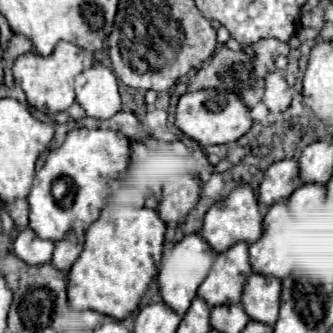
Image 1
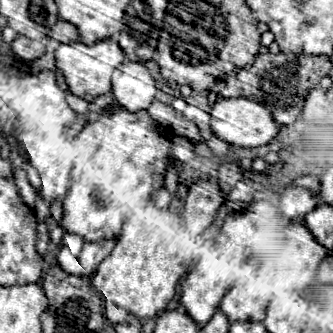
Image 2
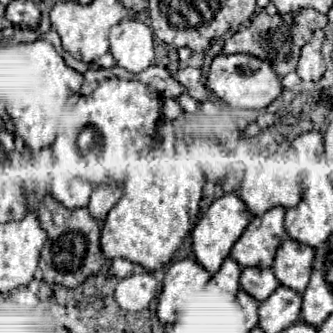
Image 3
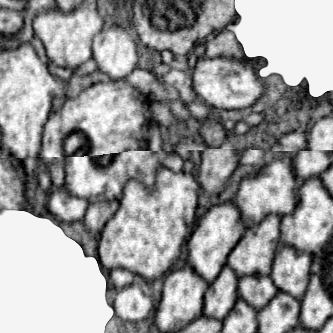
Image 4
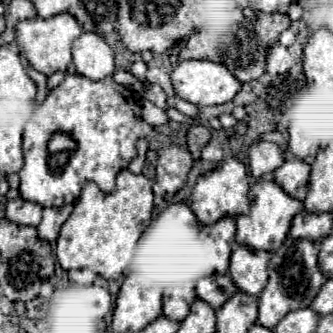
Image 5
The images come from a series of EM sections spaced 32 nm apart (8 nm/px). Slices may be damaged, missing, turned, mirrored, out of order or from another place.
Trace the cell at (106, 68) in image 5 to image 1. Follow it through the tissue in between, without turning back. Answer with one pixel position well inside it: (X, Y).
(97, 89)

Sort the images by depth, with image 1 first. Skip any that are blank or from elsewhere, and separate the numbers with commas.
1, 3, 4, 2, 5

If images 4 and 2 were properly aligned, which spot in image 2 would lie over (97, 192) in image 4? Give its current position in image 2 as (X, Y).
(95, 228)

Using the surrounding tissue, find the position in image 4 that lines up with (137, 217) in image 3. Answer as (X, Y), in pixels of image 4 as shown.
(134, 226)

